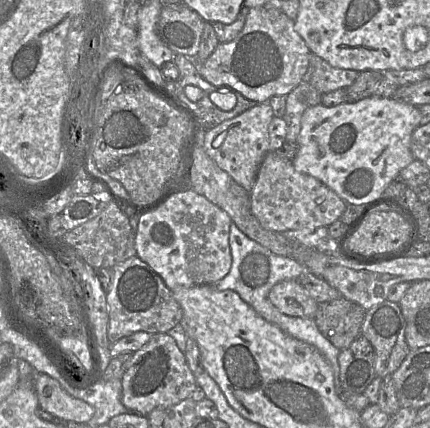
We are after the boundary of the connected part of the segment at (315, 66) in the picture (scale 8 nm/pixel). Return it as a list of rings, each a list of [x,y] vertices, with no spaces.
[[[311,52],[309,69],[303,80],[308,81],[321,94],[325,94],[339,88],[350,87],[359,73],[352,69],[333,67],[326,60]]]

